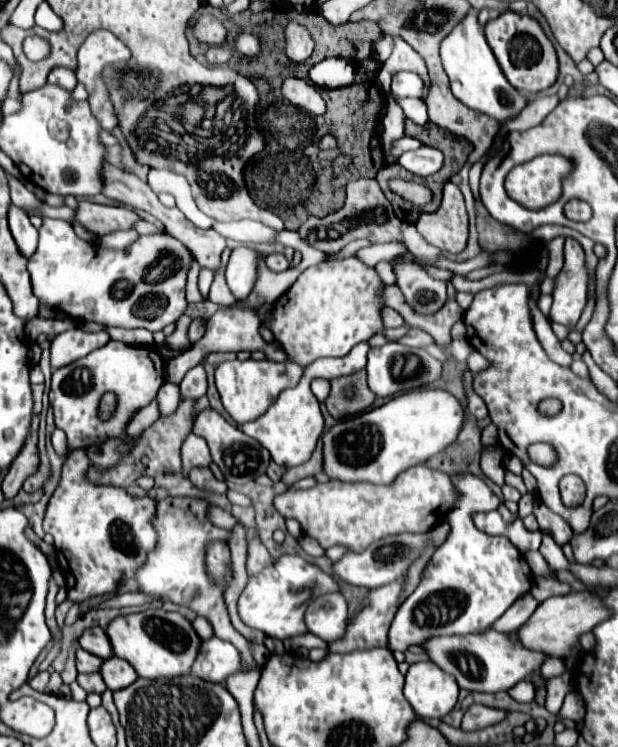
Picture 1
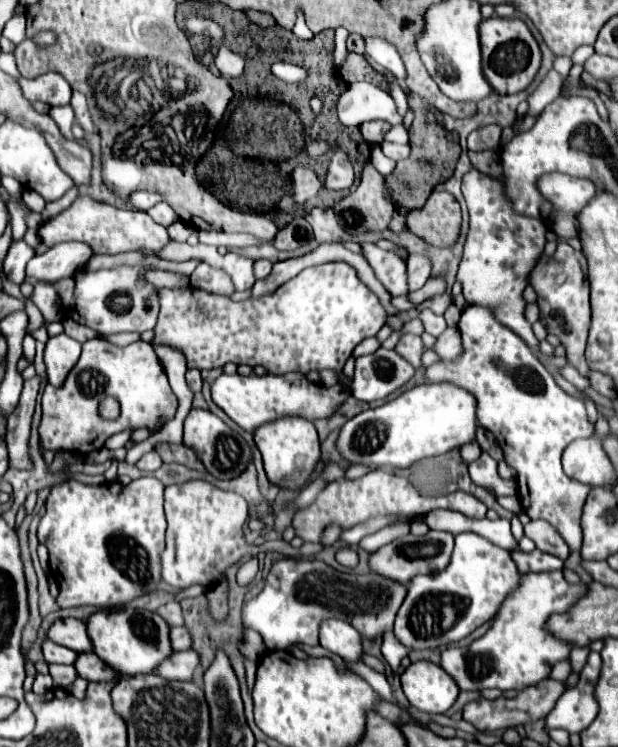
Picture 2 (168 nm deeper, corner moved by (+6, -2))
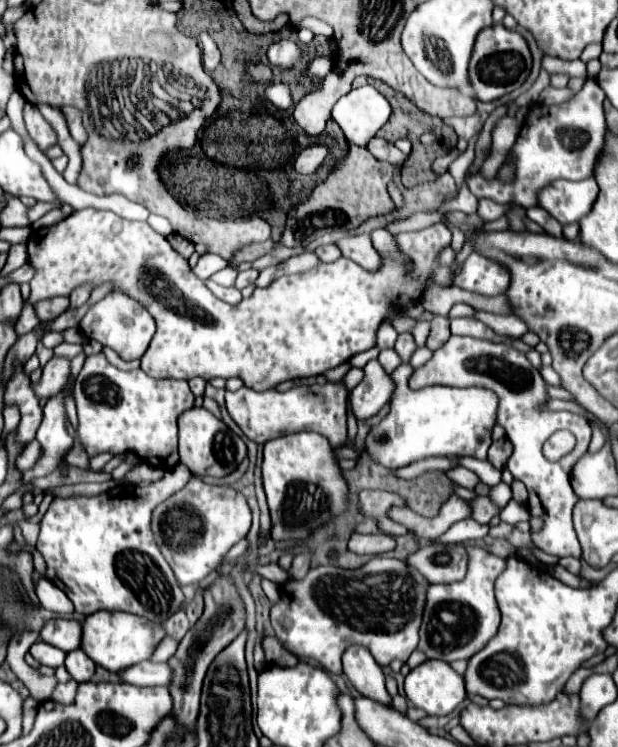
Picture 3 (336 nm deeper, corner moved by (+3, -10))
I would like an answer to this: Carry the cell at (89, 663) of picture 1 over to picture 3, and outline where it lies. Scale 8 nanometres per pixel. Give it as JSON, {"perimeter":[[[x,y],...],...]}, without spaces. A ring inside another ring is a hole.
{"perimeter":[[[41,639],[31,645],[29,653],[35,657],[35,661],[39,661],[41,665],[49,665],[49,667],[59,667],[65,661],[65,653],[63,651],[59,651],[57,647],[53,647],[49,643],[43,643]]]}

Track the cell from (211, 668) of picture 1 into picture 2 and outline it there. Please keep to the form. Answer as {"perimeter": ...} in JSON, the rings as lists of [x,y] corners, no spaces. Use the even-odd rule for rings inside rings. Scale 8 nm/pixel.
{"perimeter":[[[194,649],[188,651],[176,651],[172,657],[168,657],[160,667],[158,675],[166,679],[176,679],[176,681],[192,681],[194,669],[200,665],[200,653]]]}

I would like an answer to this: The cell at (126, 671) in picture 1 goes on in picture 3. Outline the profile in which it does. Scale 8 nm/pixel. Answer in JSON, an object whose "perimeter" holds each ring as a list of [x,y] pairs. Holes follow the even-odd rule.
{"perimeter":[[[75,649],[75,651],[69,651],[67,653],[65,669],[69,671],[69,675],[77,683],[83,683],[83,681],[89,681],[91,675],[95,673],[95,663],[81,649]]]}

